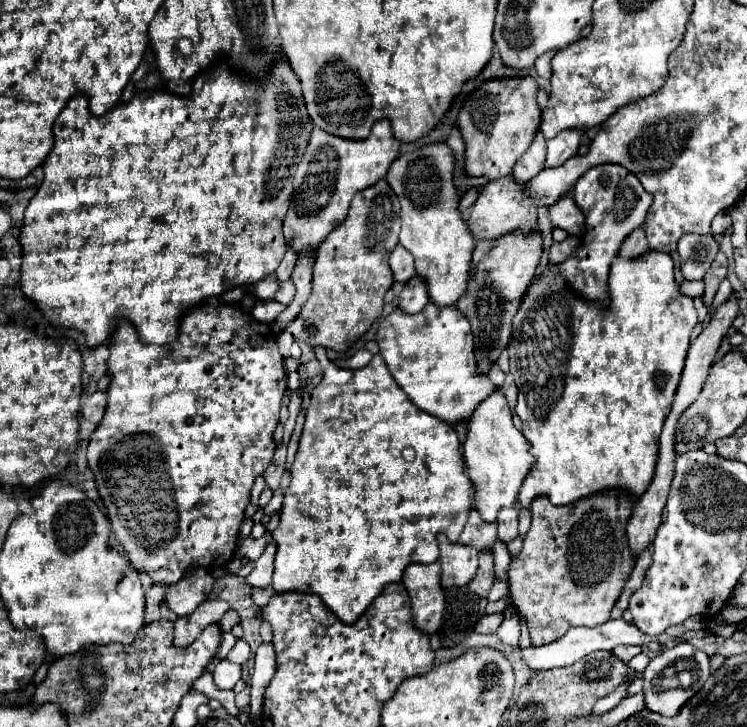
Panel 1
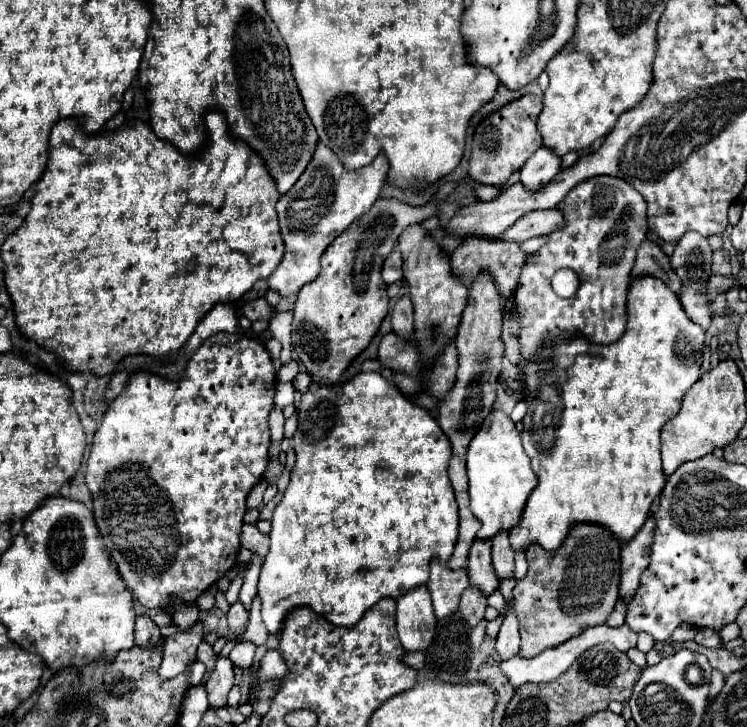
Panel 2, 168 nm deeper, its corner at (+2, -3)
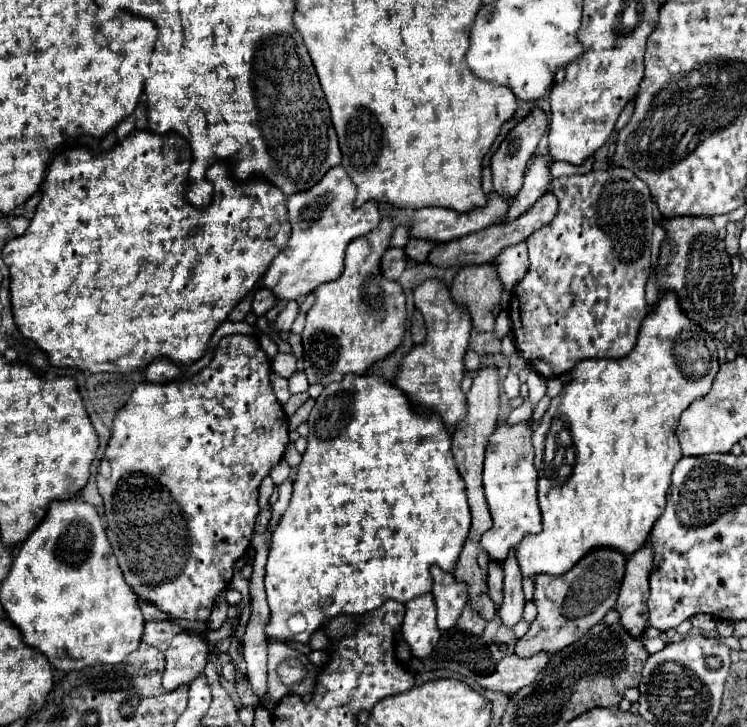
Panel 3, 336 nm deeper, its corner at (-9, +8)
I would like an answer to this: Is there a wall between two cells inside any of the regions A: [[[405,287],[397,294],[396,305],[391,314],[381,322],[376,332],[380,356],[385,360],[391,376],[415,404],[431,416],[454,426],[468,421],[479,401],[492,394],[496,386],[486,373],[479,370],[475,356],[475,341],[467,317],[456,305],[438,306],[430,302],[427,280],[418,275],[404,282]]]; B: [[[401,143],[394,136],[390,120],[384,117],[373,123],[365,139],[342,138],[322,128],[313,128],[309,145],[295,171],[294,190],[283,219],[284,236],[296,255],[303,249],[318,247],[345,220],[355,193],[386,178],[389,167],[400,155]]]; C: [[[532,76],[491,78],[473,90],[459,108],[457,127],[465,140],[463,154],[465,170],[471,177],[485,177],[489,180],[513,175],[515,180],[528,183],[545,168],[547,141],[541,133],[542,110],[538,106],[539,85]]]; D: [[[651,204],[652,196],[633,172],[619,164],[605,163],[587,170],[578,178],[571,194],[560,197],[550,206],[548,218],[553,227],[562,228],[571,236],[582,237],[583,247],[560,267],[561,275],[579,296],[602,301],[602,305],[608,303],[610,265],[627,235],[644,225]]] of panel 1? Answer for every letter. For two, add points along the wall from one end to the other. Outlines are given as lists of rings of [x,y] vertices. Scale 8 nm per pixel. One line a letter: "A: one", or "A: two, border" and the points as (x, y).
A: two, border (430, 302), (415, 313), (408, 313), (395, 305)
B: one
C: two, border (539, 128), (533, 134), (528, 147), (514, 163), (512, 174)
D: two, border (571, 194), (584, 216), (585, 229), (582, 236)

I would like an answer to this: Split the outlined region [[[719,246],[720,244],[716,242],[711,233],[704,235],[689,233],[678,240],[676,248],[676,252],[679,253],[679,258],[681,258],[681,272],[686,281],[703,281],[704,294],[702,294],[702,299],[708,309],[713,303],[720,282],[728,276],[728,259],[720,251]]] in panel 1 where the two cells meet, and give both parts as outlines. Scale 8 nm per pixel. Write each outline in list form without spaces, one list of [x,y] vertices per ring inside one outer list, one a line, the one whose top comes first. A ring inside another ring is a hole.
[[[689,233],[678,240],[676,252],[681,258],[680,268],[686,281],[702,281],[707,269],[720,252],[719,246],[711,233]]]
[[[718,252],[717,257],[711,266],[707,269],[702,278],[704,284],[704,294],[702,294],[703,302],[705,306],[710,309],[710,306],[713,303],[715,294],[720,286],[720,282],[728,276],[727,267],[728,259],[723,252]]]

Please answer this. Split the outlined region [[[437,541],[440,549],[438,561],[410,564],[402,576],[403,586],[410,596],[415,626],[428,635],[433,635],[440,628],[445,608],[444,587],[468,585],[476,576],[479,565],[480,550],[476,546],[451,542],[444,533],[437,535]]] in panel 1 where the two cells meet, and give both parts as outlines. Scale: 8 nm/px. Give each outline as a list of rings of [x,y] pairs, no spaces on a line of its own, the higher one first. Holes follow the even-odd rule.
[[[444,533],[437,535],[437,541],[439,541],[438,561],[443,587],[468,585],[476,576],[480,550],[474,545],[451,542]]]
[[[440,562],[410,564],[404,571],[402,583],[410,596],[415,626],[433,635],[440,628],[445,608]]]

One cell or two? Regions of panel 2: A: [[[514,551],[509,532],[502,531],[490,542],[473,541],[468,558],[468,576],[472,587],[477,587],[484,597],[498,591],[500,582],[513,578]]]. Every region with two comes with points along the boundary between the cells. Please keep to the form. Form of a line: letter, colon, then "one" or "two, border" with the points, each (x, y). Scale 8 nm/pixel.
A: two, border (490, 541), (493, 574), (499, 582)

